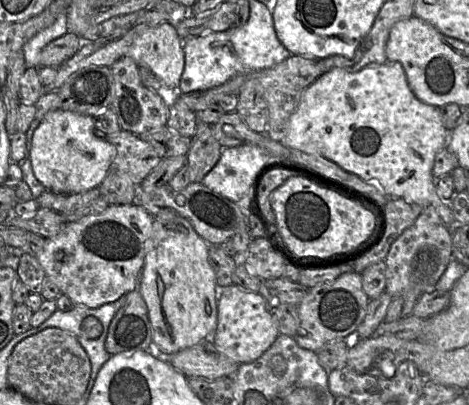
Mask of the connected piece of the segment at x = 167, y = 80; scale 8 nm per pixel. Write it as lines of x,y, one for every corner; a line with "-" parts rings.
171,22
140,31
126,55
138,66
146,66
160,79
165,90
177,92
183,73
185,54
183,40

